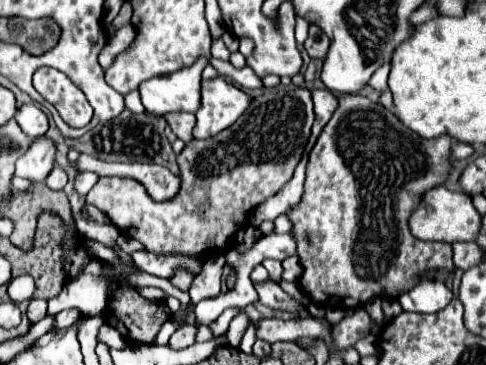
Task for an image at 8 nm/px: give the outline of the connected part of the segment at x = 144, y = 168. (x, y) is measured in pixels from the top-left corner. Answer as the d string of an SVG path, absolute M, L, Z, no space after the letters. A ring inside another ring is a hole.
M81 153L73 167L81 173L93 171L99 177L131 177L135 181L141 181L149 197L155 201L165 201L179 189L179 177L173 175L167 167L153 163L109 163Z

